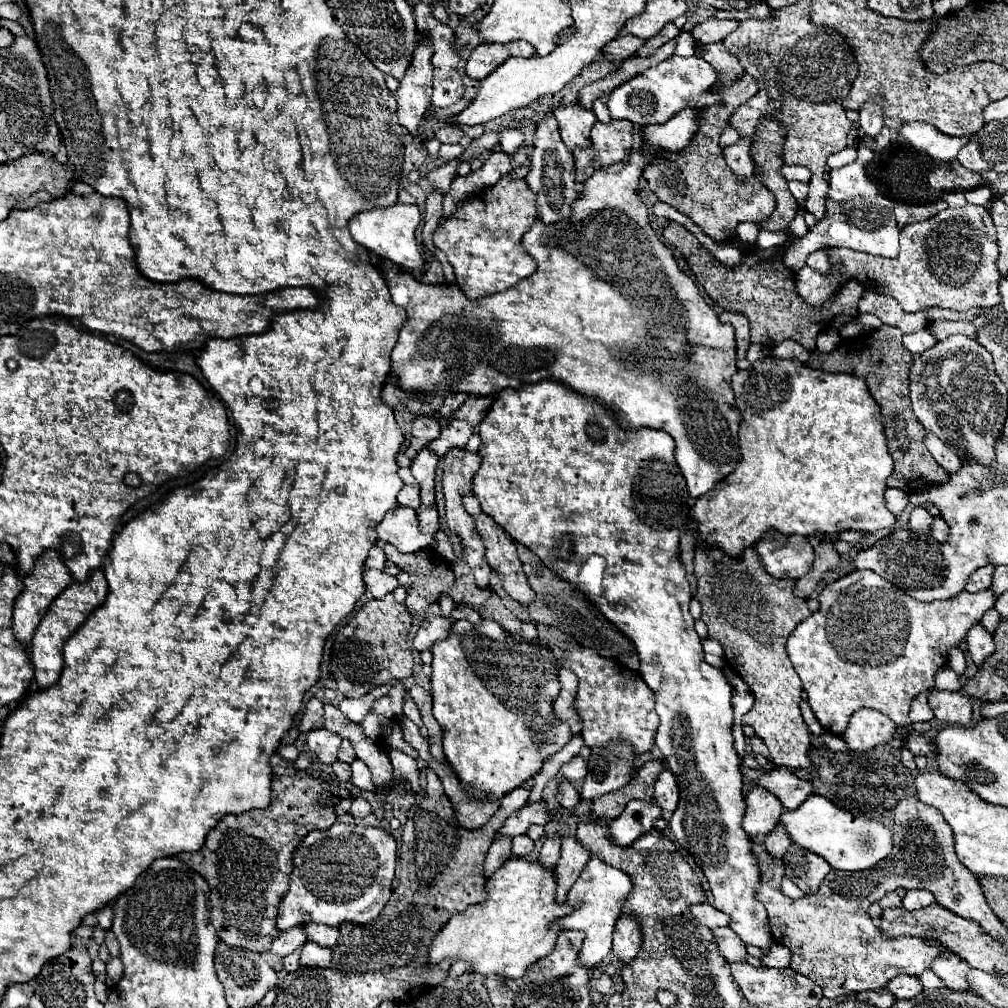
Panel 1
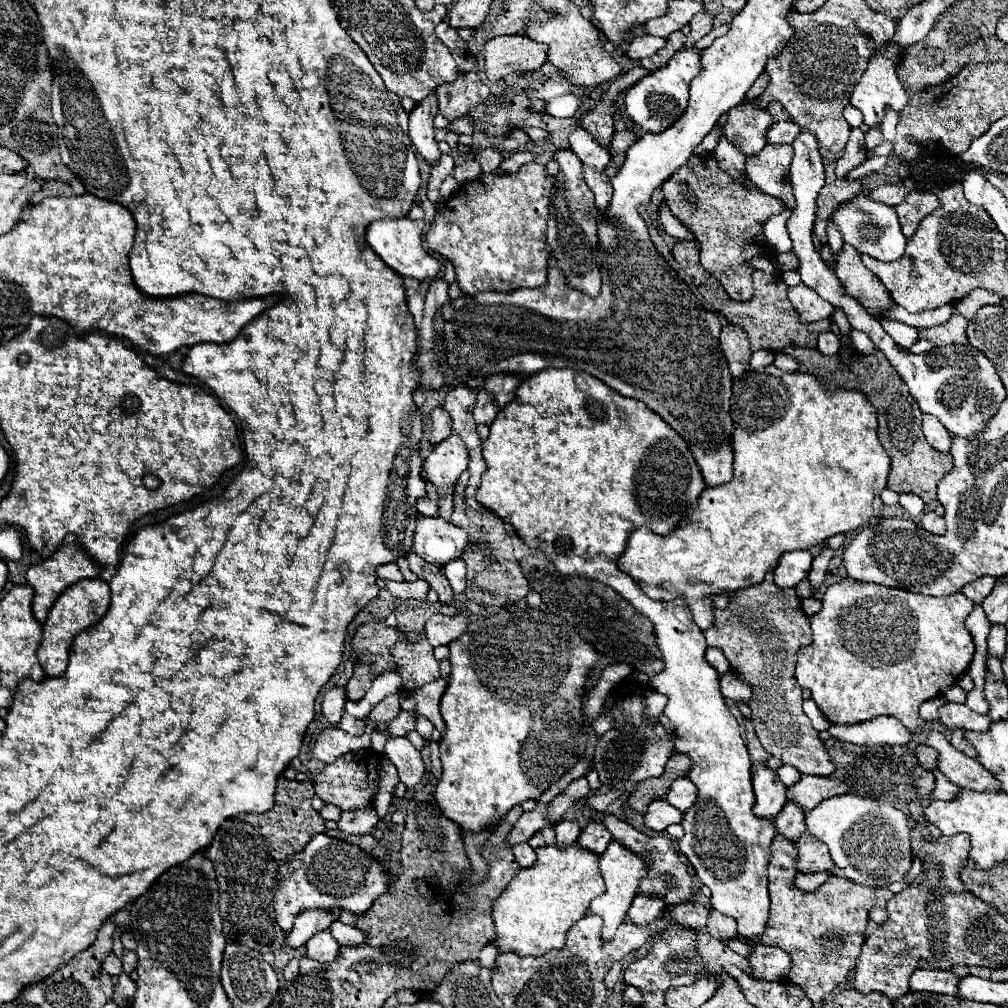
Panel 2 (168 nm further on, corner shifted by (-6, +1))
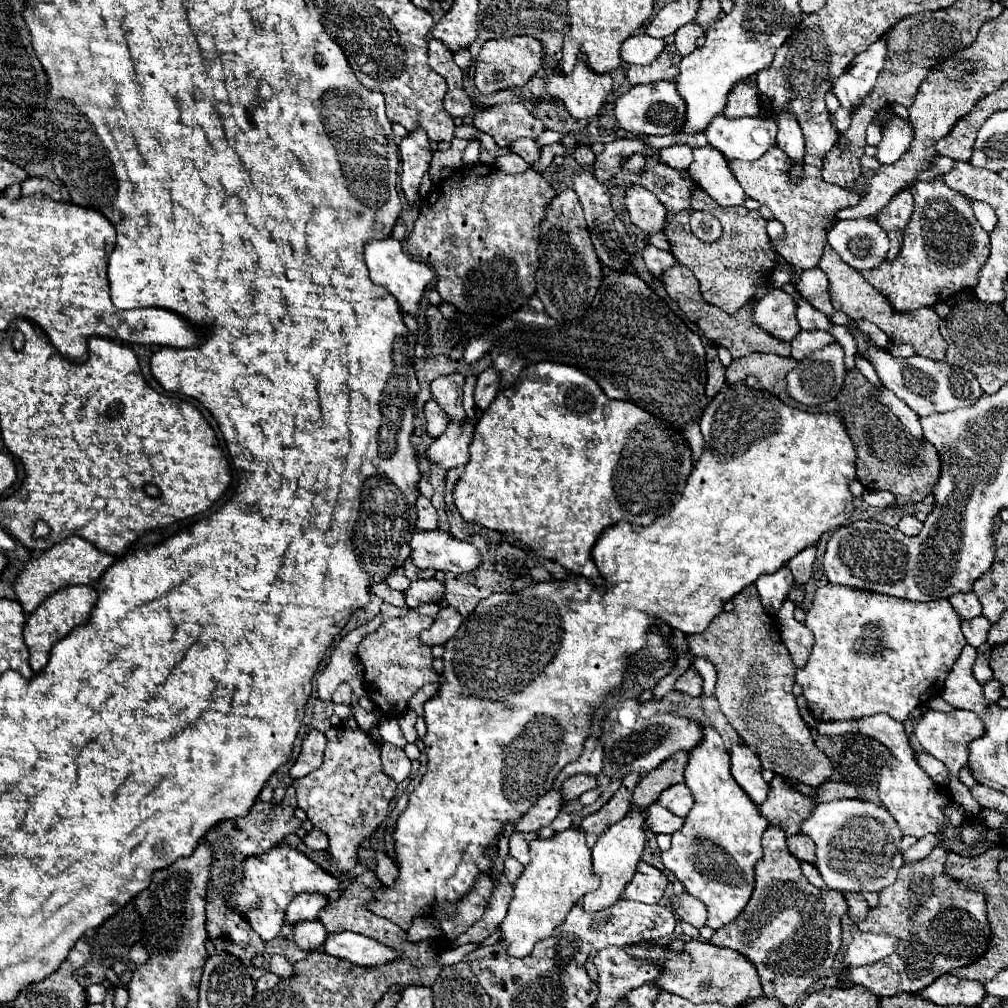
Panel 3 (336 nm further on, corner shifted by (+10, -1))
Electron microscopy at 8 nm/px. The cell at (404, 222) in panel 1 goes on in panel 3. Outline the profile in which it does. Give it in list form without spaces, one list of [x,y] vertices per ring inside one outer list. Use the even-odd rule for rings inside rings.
[[[386,237],[386,239],[370,239],[364,245],[364,261],[368,265],[370,271],[370,279],[376,285],[386,287],[400,303],[400,307],[412,315],[416,315],[418,311],[418,303],[420,297],[424,293],[424,289],[428,287],[428,283],[434,279],[434,271],[432,267],[428,267],[426,263],[418,263],[416,259],[412,259],[410,255],[406,255],[402,251],[402,243],[396,237]]]

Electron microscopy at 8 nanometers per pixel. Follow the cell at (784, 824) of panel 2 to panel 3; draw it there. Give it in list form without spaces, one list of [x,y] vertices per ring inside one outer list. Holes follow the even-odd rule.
[[[774,777],[770,783],[768,799],[760,805],[760,815],[768,819],[770,825],[786,827],[786,835],[800,833],[800,823],[810,815],[816,803],[810,797],[800,795],[782,777]]]

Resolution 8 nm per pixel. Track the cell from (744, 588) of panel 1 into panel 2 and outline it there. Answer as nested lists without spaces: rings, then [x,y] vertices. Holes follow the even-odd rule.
[[[768,573],[762,583],[740,589],[730,599],[726,609],[714,611],[716,621],[704,631],[704,637],[708,647],[718,647],[732,671],[752,687],[752,699],[748,703],[752,711],[750,721],[762,747],[782,763],[796,767],[802,775],[832,775],[836,767],[818,731],[802,711],[802,687],[794,677],[798,651],[812,643],[810,619],[802,611],[800,597],[794,589],[776,587],[772,573]]]

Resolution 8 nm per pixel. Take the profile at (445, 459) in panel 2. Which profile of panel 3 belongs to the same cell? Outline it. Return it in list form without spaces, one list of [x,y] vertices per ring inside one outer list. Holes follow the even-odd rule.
[[[450,421],[448,429],[432,441],[428,447],[428,461],[444,471],[462,467],[468,463],[468,445],[472,443],[474,423],[464,421],[464,425]]]

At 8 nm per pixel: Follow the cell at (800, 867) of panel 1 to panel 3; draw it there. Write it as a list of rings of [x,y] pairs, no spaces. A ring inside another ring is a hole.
[[[798,833],[786,839],[788,851],[798,859],[798,861],[806,861],[806,863],[814,863],[814,843],[810,837]]]

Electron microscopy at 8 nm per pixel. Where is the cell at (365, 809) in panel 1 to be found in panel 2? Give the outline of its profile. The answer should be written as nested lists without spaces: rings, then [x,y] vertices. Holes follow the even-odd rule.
[[[372,807],[360,809],[360,811],[344,811],[338,821],[338,829],[348,835],[364,835],[372,827],[376,827],[376,823],[378,823],[378,817]]]

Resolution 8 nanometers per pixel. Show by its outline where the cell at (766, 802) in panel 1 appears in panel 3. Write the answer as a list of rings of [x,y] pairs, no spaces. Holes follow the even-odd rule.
[[[736,743],[730,749],[730,759],[732,759],[732,775],[734,775],[736,783],[744,789],[744,793],[756,805],[762,805],[768,795],[770,785],[760,775],[762,765],[760,765],[758,757],[752,753],[750,747]]]

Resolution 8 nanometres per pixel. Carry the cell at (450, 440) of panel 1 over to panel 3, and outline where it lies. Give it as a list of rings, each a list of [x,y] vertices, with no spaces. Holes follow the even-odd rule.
[[[486,369],[484,373],[478,375],[476,385],[474,385],[474,403],[476,403],[478,411],[484,411],[494,401],[496,393],[500,389],[496,377],[498,375],[496,375],[494,369]]]

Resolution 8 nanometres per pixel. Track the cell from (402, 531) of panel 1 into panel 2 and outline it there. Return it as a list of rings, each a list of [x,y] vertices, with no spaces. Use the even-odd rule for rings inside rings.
[[[418,517],[412,551],[424,561],[434,565],[446,565],[460,559],[470,545],[466,529],[456,527],[444,517]]]

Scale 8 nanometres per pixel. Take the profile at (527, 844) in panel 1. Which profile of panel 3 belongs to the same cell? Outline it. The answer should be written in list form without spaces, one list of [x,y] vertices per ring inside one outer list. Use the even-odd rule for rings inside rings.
[[[508,855],[508,857],[504,859],[504,875],[508,877],[510,883],[514,883],[514,881],[520,877],[522,869],[524,869],[524,865],[522,865],[518,859],[514,859],[512,855]]]

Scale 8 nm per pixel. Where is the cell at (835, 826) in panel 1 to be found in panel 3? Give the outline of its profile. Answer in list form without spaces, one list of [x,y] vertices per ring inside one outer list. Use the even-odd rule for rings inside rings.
[[[860,799],[820,803],[800,825],[800,831],[816,843],[816,867],[830,889],[840,893],[882,891],[896,881],[904,859],[900,853],[902,833],[884,805]]]

